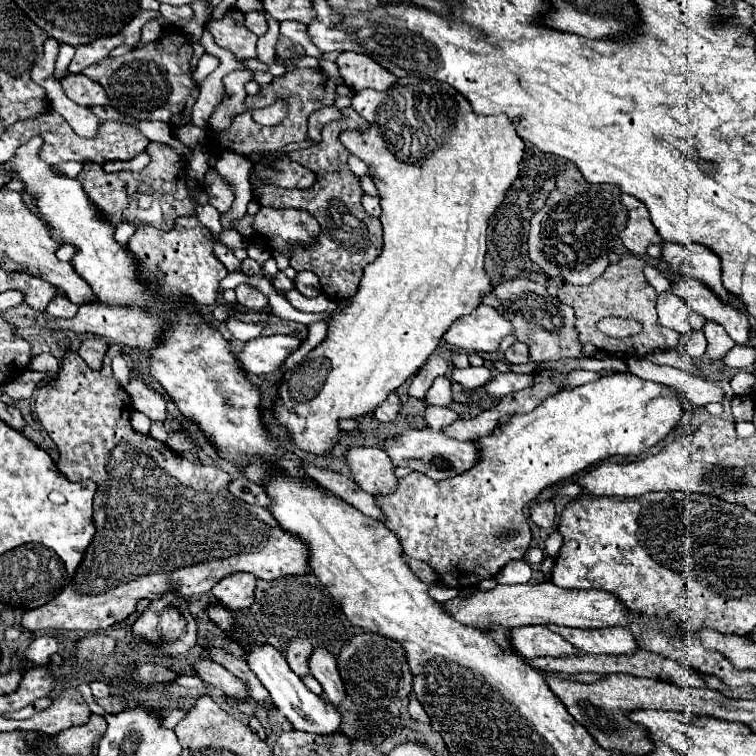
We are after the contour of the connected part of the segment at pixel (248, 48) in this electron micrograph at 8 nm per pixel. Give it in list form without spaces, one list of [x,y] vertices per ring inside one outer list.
[[[231,7],[221,19],[209,19],[205,23],[205,29],[211,31],[215,43],[223,49],[229,49],[241,65],[245,65],[247,59],[257,57],[257,35],[251,33],[245,27],[245,13]]]

